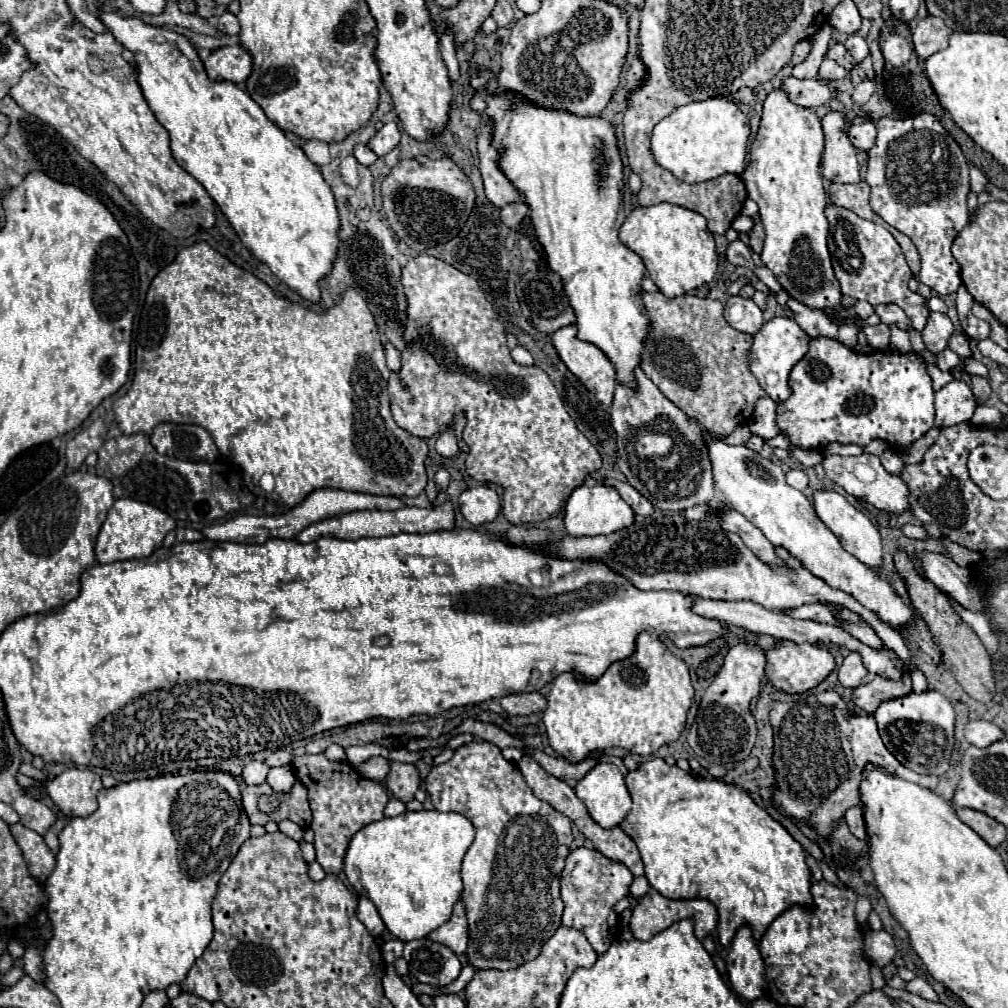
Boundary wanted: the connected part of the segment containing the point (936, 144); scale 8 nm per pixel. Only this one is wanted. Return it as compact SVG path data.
M919 114L915 118L891 120L881 118L877 122L875 146L869 150L869 162L865 172L865 182L871 188L869 204L871 208L893 228L901 230L911 238L921 256L921 272L917 274L919 282L933 288L937 294L947 296L957 292L961 284L961 274L957 260L951 254L951 244L957 234L967 226L967 194L969 194L969 164L957 146L957 142L947 134L933 114Z

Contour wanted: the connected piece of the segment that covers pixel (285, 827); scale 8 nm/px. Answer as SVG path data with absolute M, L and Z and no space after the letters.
M281 820L281 822L279 822L279 830L281 830L283 834L287 834L289 838L297 840L297 842L301 842L301 838L303 838L303 828L301 828L301 826L297 826L295 822Z

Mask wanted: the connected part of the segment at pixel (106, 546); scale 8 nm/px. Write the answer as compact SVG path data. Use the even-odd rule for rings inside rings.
M119 498L111 506L111 510L101 526L101 532L97 536L97 544L95 544L97 562L109 564L109 562L117 562L117 560L147 558L157 548L161 548L167 532L171 532L173 528L175 528L175 520L169 514L161 512L159 508L149 506L145 502L131 500L131 498Z

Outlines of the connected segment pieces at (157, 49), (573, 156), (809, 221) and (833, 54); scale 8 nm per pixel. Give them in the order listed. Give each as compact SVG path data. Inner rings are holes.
M103 12L101 20L107 30L117 38L117 42L125 46L125 60L137 66L137 82L157 120L169 130L171 152L177 164L203 184L203 188L217 202L221 212L239 234L241 242L251 250L257 260L267 264L271 272L301 298L319 304L319 282L333 270L333 262L339 252L341 230L335 196L329 184L323 180L321 170L313 162L309 162L305 152L295 146L285 136L285 132L265 116L263 108L247 92L239 90L233 82L209 80L203 64L199 62L197 50L185 36L165 28L147 26L139 18L121 18L111 12ZM179 50L191 52L189 56L185 56ZM191 60L197 60L195 66L201 68L201 74L193 70Z
M483 70L471 74L469 82L477 88L471 106L483 118L491 118L495 124L493 142L503 152L499 166L503 174L515 184L515 188L525 196L525 202L531 208L535 234L547 254L549 268L561 274L565 292L575 310L579 328L577 336L599 346L611 358L617 370L617 382L635 386L633 368L641 362L643 340L651 326L641 302L641 280L645 276L645 266L641 258L633 250L623 246L617 236L621 224L625 222L625 214L621 212L623 164L617 150L615 130L607 120L599 116L581 118L571 112L537 108L517 94L489 94L485 92L489 78L491 74Z
M775 90L767 96L763 104L763 116L757 130L757 136L751 144L751 160L747 170L741 174L749 198L759 206L759 216L765 226L765 244L763 244L763 264L775 274L781 288L801 304L817 310L837 310L841 308L841 286L833 274L831 256L827 250L829 222L823 214L827 206L827 196L823 190L821 176L821 154L823 154L823 130L815 112L809 108L793 104L783 90Z
M835 44L835 46L833 46L833 50L827 50L825 58L831 58L831 60L839 62L843 68L851 70L851 54L847 52L847 48L845 48L843 44Z

